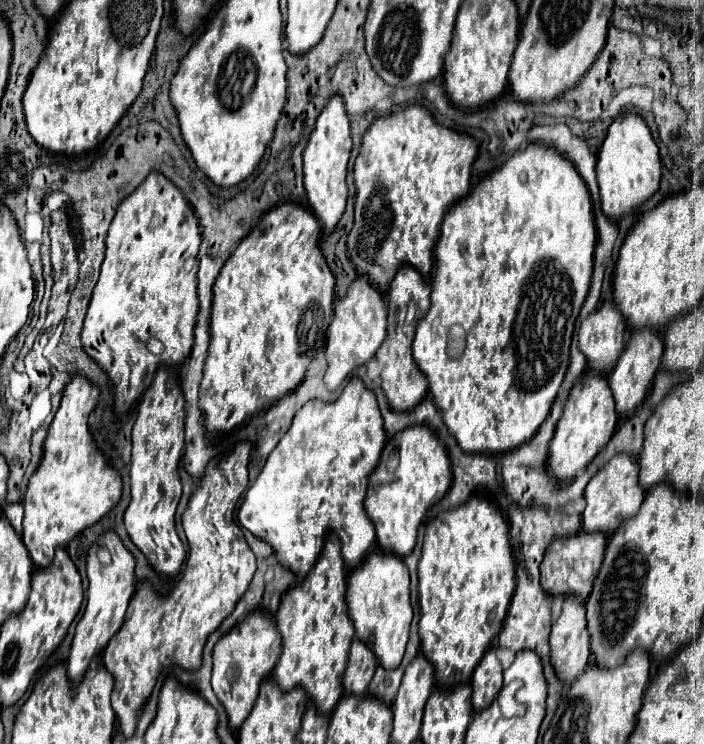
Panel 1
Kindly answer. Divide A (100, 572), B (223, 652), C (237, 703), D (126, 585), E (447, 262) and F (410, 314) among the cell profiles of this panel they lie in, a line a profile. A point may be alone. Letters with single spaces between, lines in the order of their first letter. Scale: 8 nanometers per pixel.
A D
B C
E
F

